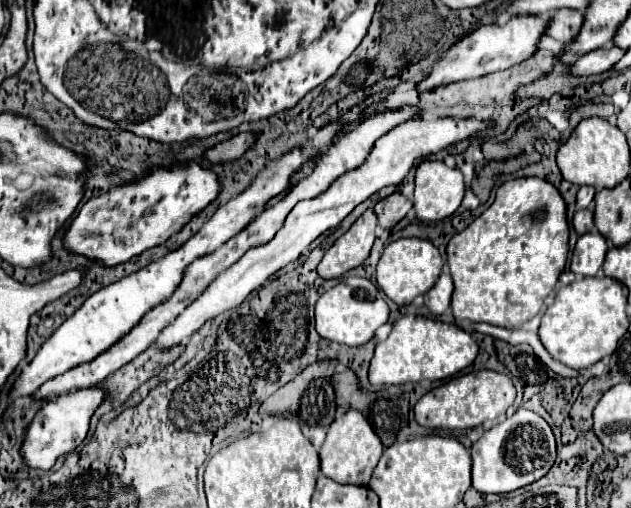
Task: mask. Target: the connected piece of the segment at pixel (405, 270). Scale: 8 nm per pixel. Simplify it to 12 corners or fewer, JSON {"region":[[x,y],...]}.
{"region":[[398,239],[384,249],[376,281],[396,305],[436,283],[440,251]]}

